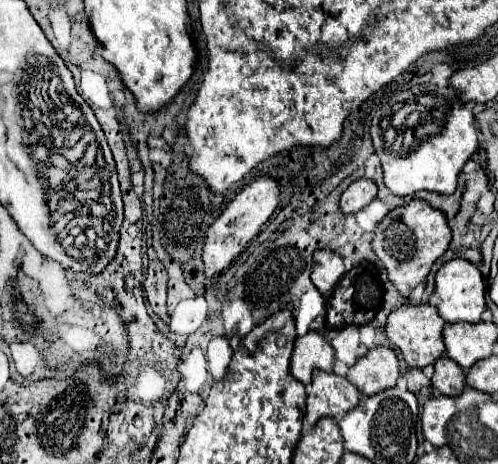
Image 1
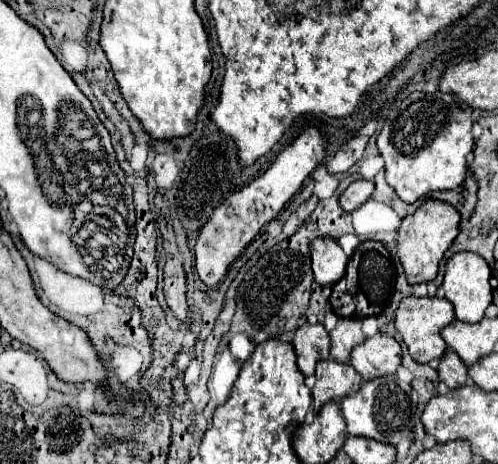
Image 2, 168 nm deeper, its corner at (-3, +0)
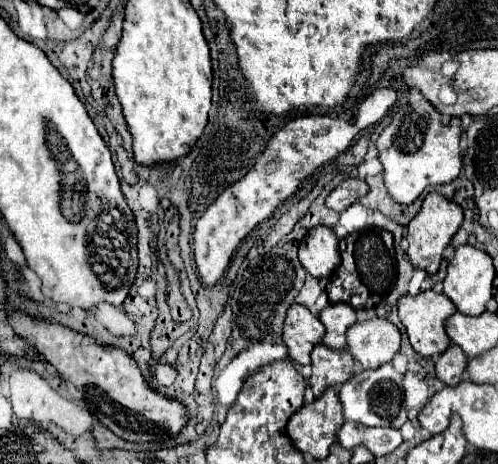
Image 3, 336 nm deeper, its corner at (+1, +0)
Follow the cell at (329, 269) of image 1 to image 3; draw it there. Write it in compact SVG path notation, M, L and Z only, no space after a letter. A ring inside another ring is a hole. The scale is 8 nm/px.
M328 226L312 228L304 242L300 242L298 258L306 272L310 272L314 278L328 278L336 266L340 266L338 238L334 230Z

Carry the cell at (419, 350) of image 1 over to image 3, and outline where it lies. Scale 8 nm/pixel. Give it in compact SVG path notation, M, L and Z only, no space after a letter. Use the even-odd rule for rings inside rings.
M434 290L420 292L418 296L402 296L398 300L398 316L400 316L400 322L404 324L404 328L408 332L408 338L410 338L412 348L420 356L424 356L424 358L430 358L434 354L442 354L450 346L450 338L444 332L444 322L454 312L456 312L454 302L448 300L444 294L436 294Z

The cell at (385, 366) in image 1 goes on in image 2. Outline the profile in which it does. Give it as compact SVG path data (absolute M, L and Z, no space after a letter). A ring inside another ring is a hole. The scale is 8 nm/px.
M378 332L372 338L366 338L366 342L354 346L350 364L364 380L370 380L384 374L394 374L400 366L400 352L400 344L390 334Z

